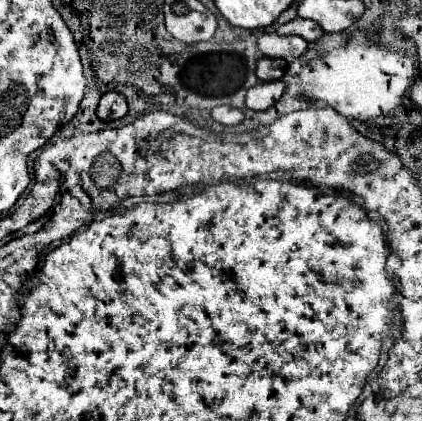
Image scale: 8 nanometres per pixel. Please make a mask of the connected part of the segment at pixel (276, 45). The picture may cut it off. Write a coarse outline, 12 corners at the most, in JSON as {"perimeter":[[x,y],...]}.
{"perimeter":[[264,33],[258,47],[266,57],[296,59],[308,41],[298,35]]}

